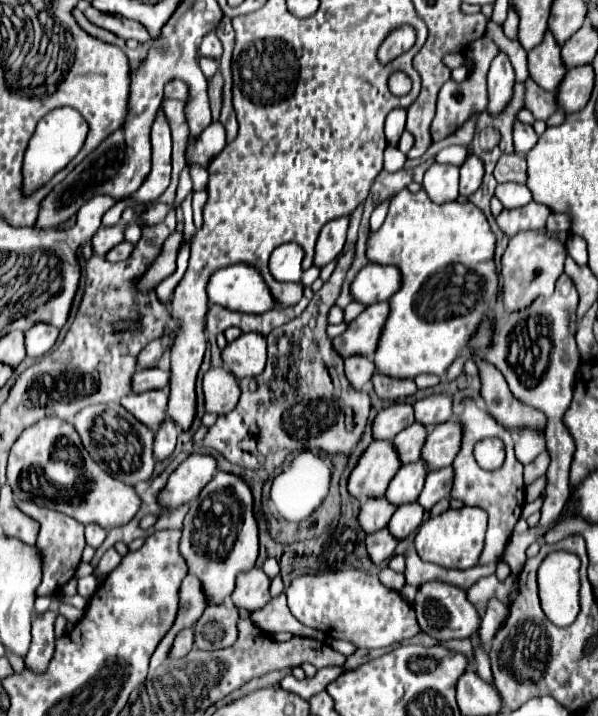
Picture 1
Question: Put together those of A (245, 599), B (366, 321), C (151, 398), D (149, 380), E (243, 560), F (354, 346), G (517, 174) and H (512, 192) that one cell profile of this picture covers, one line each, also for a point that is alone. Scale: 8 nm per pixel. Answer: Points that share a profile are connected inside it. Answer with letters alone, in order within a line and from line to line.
A
B F
C
D
E
G
H

